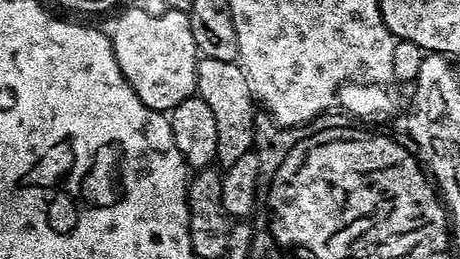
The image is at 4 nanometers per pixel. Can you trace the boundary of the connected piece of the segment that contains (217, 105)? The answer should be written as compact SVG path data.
M199 57L196 80L198 81L197 97L202 98L204 104L208 104L208 108L212 108L212 116L216 116L217 165L225 168L236 164L236 160L240 160L240 156L251 153L254 149L256 99L250 90L246 73L238 62Z

